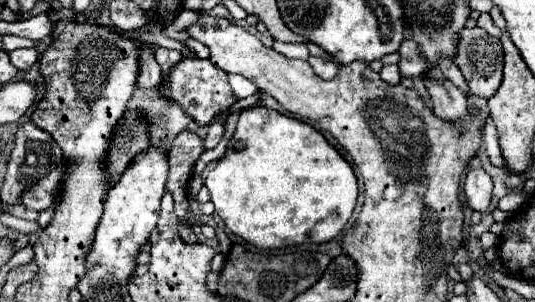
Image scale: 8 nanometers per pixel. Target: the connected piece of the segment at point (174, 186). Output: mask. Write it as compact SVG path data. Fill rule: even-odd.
M187 130L181 132L173 140L173 148L169 152L167 192L171 192L171 196L175 200L175 214L179 218L179 236L187 244L195 244L197 242L193 228L187 224L187 210L189 210L187 182L191 178L193 164L197 162L201 152L203 152L201 138L197 134L193 134L193 132L187 132Z

